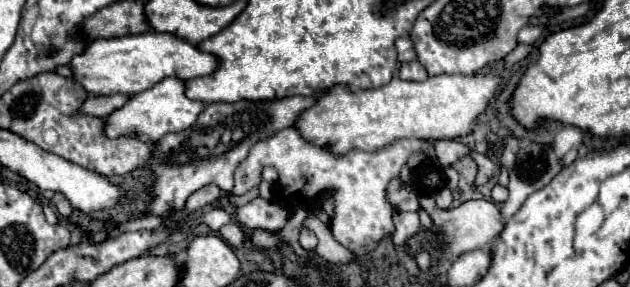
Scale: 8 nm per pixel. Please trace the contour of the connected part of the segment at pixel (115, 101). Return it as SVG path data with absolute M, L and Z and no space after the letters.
M112 94L108 98L104 98L104 96L90 96L84 102L84 106L80 108L80 112L88 114L88 116L104 118L104 116L112 114L112 110L118 110L120 106L124 106L124 102L128 102L128 100L130 100L130 96L126 96L126 94Z

